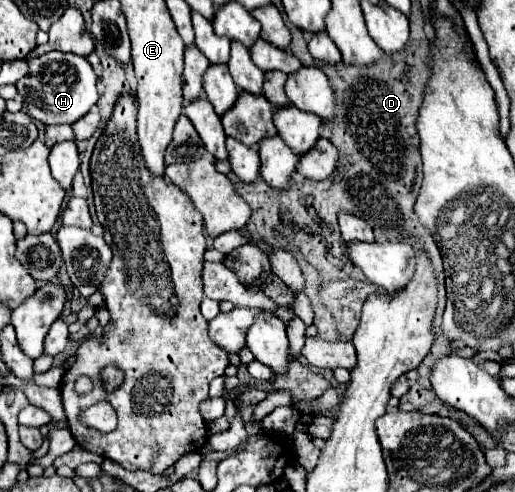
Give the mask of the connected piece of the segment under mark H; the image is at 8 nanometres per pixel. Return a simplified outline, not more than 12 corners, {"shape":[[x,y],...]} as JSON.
{"shape":[[86,57],[28,59],[16,83],[26,113],[72,125],[98,101]]}

